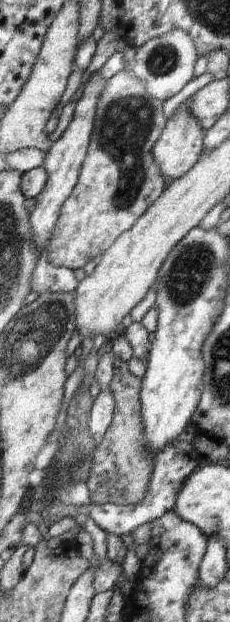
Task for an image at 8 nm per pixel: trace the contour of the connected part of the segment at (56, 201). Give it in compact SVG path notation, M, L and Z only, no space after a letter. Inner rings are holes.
M100 72L93 73L85 78L83 94L75 105L72 120L59 139L46 151L43 166L47 173L47 182L44 189L35 197L35 209L30 213L29 217L29 222L33 229L33 238L35 244L39 247L39 255L44 253L44 246L46 241L48 241L48 237L51 237L52 230L55 228L62 205L64 205L66 198L70 197L72 190L78 183L81 167L89 148L89 141L91 140L93 121L107 81Z

